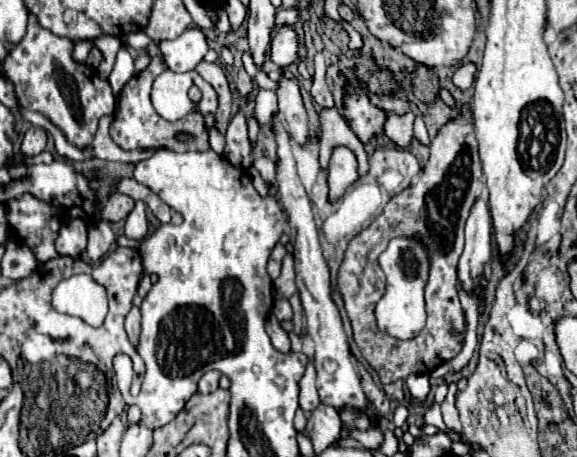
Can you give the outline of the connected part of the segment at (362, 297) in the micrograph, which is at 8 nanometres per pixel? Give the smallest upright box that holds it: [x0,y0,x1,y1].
[336,105,484,383]

